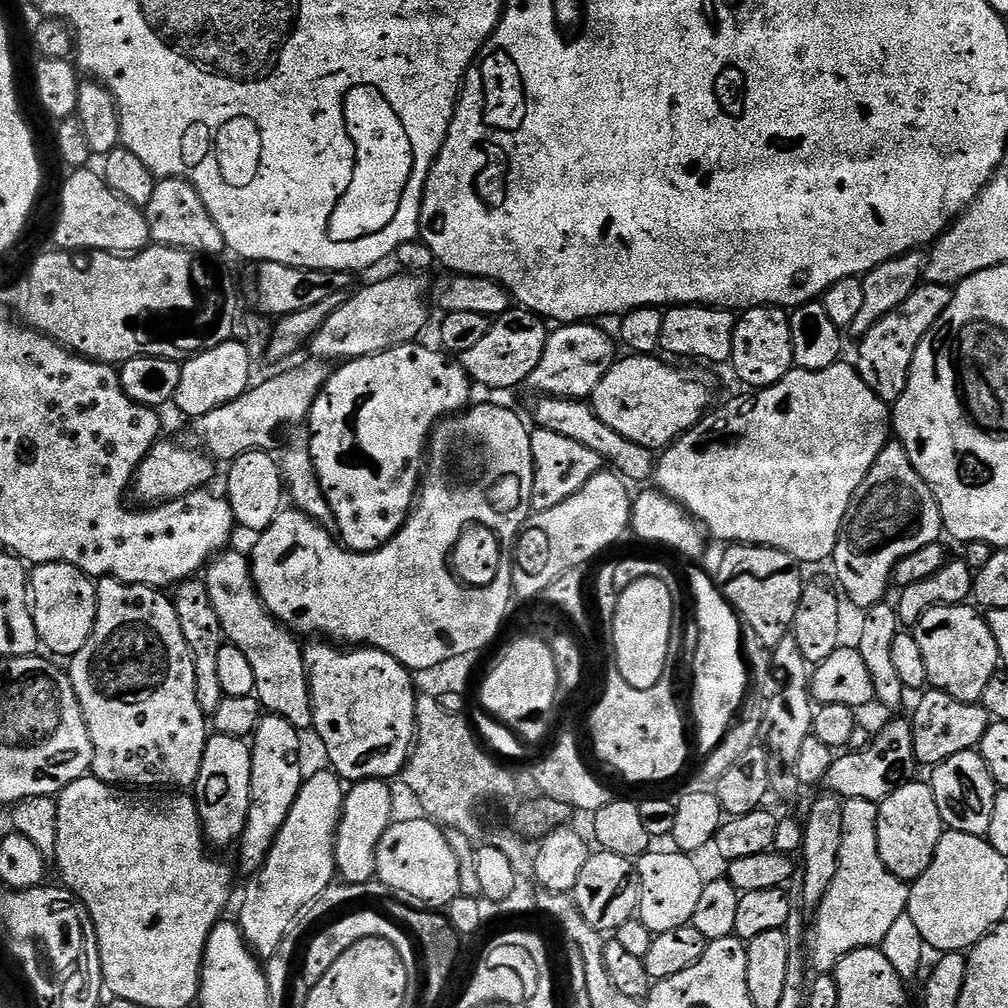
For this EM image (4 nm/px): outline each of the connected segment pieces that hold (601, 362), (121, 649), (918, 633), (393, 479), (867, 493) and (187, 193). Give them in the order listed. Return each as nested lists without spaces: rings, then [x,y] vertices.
[[[577,322],[565,324],[549,331],[546,350],[542,350],[542,362],[534,366],[527,380],[527,387],[540,392],[541,397],[565,396],[571,400],[583,400],[591,397],[592,392],[606,378],[606,374],[618,359],[616,353],[617,341],[607,336],[600,328],[595,328],[592,322]]]
[[[104,578],[96,584],[96,621],[92,627],[90,638],[78,654],[71,657],[70,675],[74,694],[78,694],[78,702],[82,706],[84,721],[92,743],[91,775],[96,779],[117,786],[139,786],[144,790],[188,790],[195,785],[200,767],[202,754],[206,750],[206,742],[210,735],[210,724],[206,719],[202,706],[198,706],[196,697],[196,675],[194,674],[194,658],[190,646],[186,642],[186,634],[182,634],[182,622],[178,622],[175,603],[168,600],[163,591],[149,588],[146,584],[123,584],[120,580]]]
[[[963,603],[926,610],[926,614],[922,614],[922,618],[914,625],[914,635],[918,642],[918,650],[922,650],[922,658],[926,662],[928,684],[937,692],[945,692],[958,698],[958,702],[975,704],[982,698],[990,678],[994,678],[1002,661],[998,642],[990,630],[987,619],[975,607],[972,607],[973,609],[968,607],[967,603]]]
[[[420,342],[403,344],[373,356],[357,356],[355,360],[341,363],[337,368],[340,369],[337,372],[335,369],[329,375],[324,388],[316,396],[314,406],[308,415],[306,429],[308,428],[308,432],[312,437],[306,441],[306,447],[312,456],[312,464],[316,468],[316,479],[320,481],[320,491],[324,493],[326,502],[332,511],[332,520],[337,528],[335,528],[335,531],[338,533],[344,547],[350,549],[351,552],[379,552],[383,544],[390,542],[390,538],[394,538],[394,534],[398,534],[398,530],[412,514],[422,477],[426,471],[426,453],[432,429],[441,420],[469,407],[470,401],[473,399],[471,396],[474,384],[473,381],[469,380],[468,373],[464,371],[463,366],[455,359],[449,358],[443,351],[437,350],[435,352],[432,348],[423,348]]]
[[[898,442],[888,443],[848,507],[848,518],[830,557],[831,563],[836,563],[843,595],[865,610],[881,603],[887,597],[888,584],[890,588],[893,583],[898,562],[922,546],[937,543],[943,532],[944,519],[932,487],[914,470],[904,447]]]
[[[166,176],[157,179],[154,194],[143,208],[143,214],[152,235],[151,243],[161,248],[181,248],[183,252],[195,252],[205,258],[216,258],[226,245],[218,222],[210,218],[210,210],[202,202],[198,190],[182,176]]]

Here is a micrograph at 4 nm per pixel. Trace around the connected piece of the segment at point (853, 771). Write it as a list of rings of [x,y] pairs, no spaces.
[[[911,719],[892,720],[879,733],[873,735],[871,744],[865,748],[845,751],[837,755],[832,761],[830,770],[826,770],[826,778],[822,781],[823,787],[829,792],[844,800],[874,800],[881,801],[887,798],[894,790],[898,790],[904,784],[915,781],[918,761],[914,750],[914,730]]]

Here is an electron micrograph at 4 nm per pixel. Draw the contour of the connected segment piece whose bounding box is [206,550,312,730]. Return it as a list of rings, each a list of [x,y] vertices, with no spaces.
[[[225,550],[207,565],[206,583],[210,602],[218,622],[224,627],[227,643],[238,646],[254,666],[254,695],[260,700],[265,713],[286,718],[301,730],[312,728],[312,687],[308,685],[308,667],[304,664],[302,644],[276,617],[268,613],[252,580],[249,557],[240,552]]]

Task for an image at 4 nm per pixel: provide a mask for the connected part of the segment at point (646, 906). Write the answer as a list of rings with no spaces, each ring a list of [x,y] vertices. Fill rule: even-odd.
[[[649,850],[639,857],[636,872],[640,876],[640,906],[638,918],[652,933],[678,930],[678,926],[690,924],[694,918],[694,910],[698,910],[698,898],[702,898],[702,890],[706,876],[700,873],[693,857],[687,852],[656,852]]]

